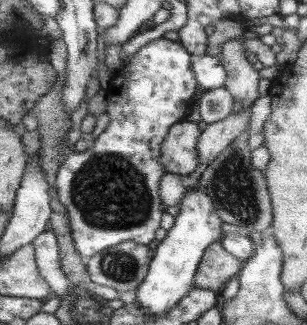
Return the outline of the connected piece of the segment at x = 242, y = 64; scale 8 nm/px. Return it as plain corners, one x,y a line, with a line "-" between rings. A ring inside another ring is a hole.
242,39
230,40
223,45
224,61
222,62
228,71
228,80
225,85
235,97
235,113
250,108
254,101
260,97
258,83
260,73
252,67
252,63
246,59
247,51
244,49

